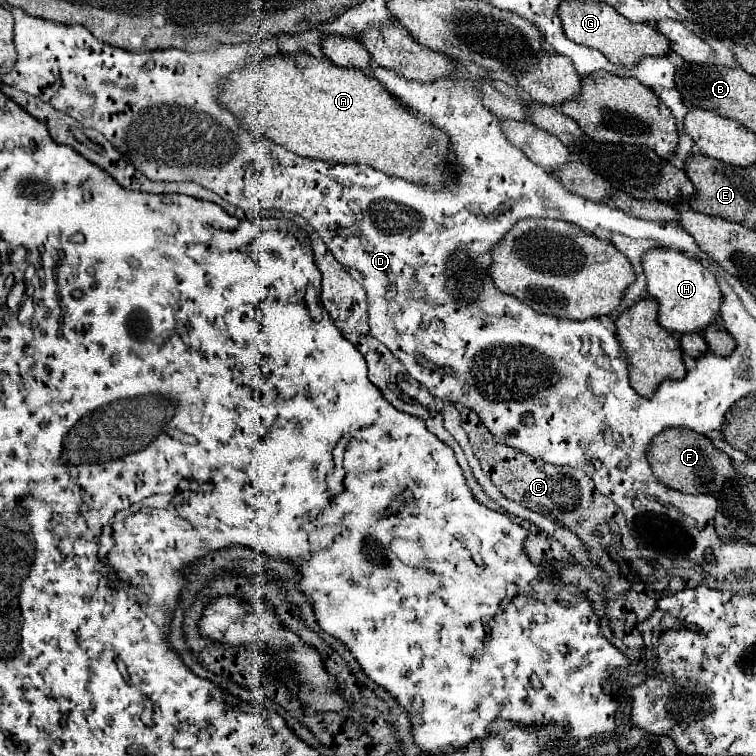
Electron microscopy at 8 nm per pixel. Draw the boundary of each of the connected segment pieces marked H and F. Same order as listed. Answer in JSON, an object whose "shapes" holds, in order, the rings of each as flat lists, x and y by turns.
{"shapes":[[[655,248,643,254,641,264,647,278,647,290,659,304,657,322,663,328,675,334,703,332,717,318,721,292,715,276,699,260,689,258,679,250]],[[667,428,657,434,647,450,653,474,667,486,685,494,715,494,727,478,735,476,731,458,713,446,713,442,689,428]]]}

